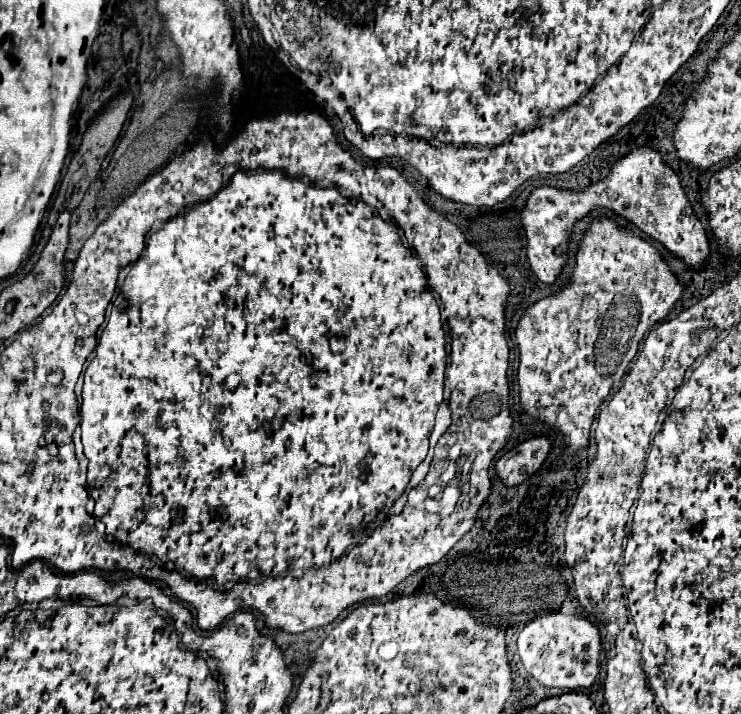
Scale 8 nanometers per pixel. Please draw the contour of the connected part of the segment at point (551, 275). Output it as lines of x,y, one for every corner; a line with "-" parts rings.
634,146
628,154
618,158
608,176
584,190
564,190
552,186
540,186
528,196
520,220
526,232
526,256
532,272
544,282
552,284
566,264
568,234
578,218
584,218
594,208
610,208
626,216
642,232
662,242
670,252
684,258
692,268
702,268
708,258
708,238
704,226
698,222
680,186
678,176
668,164
664,164
658,150
650,146

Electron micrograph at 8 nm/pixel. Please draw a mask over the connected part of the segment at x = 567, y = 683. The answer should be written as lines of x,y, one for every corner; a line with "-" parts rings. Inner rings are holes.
560,612
540,616
524,626
518,636
518,656
524,668
544,686
556,686
566,692
590,688
598,676
600,664
600,632
580,616
566,616

